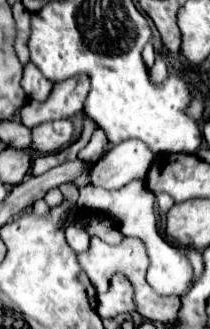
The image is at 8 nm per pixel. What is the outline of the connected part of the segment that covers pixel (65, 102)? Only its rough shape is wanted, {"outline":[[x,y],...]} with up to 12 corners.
{"outline":[[89,78],[57,82],[45,102],[21,108],[21,124],[71,118],[83,110]]}

